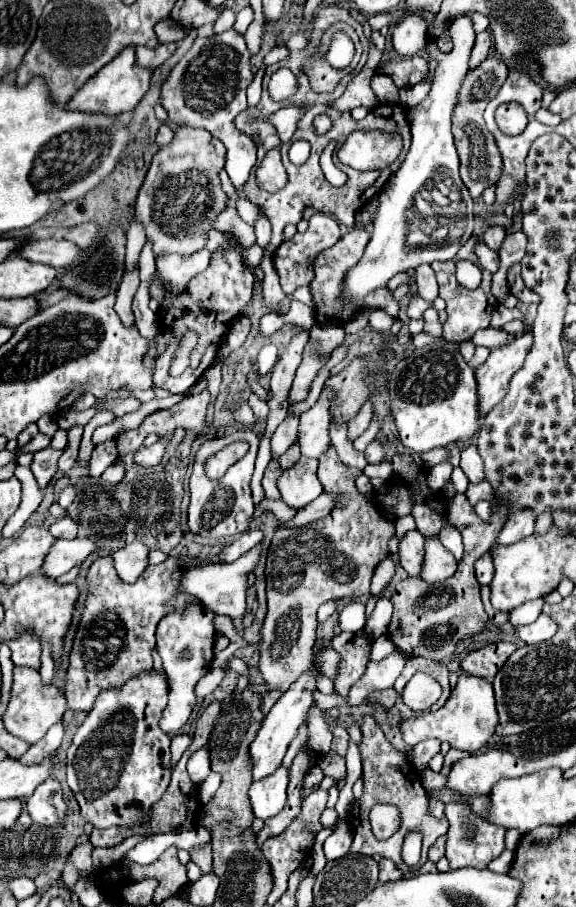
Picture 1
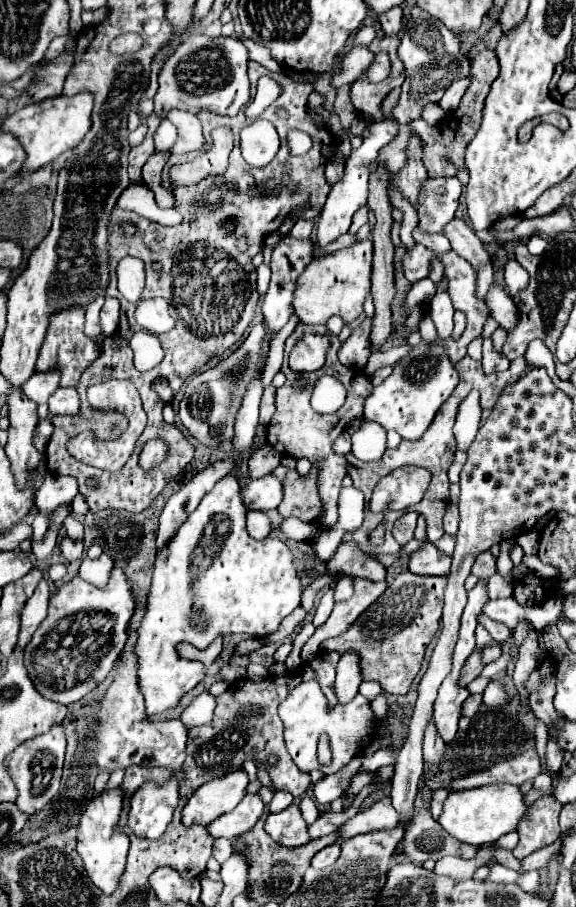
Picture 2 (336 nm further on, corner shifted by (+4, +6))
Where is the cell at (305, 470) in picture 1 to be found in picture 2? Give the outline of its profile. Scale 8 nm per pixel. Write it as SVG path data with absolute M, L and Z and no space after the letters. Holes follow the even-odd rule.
M273 474L263 476L259 480L249 480L247 490L243 492L243 500L253 510L273 510L281 504L281 482Z

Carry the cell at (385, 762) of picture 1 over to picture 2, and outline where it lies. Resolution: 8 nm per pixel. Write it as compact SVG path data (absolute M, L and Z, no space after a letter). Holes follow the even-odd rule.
M356 755L344 768L325 776L323 780L319 780L313 788L313 796L319 804L331 804L335 798L343 798L349 790L351 778L359 771L362 766L362 757Z

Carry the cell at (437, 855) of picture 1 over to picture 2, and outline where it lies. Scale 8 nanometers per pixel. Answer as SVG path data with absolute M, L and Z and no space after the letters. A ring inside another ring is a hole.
M443 788L435 790L433 796L431 796L431 814L433 814L435 820L439 820L439 816L441 816L441 810L443 810L443 802L445 802L445 798L447 798L447 790L443 790Z

